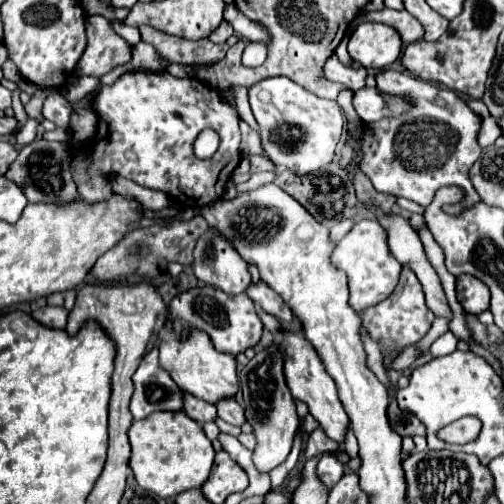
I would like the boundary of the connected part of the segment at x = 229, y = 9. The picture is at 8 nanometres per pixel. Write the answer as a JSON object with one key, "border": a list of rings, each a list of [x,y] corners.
{"border":[[[234,3],[226,5],[226,9],[224,9],[224,21],[230,23],[234,27],[234,31],[240,33],[248,41],[264,41],[264,43],[270,41],[268,31],[260,23],[256,23],[252,19],[248,19],[244,13],[240,13],[240,9],[236,9]]]}

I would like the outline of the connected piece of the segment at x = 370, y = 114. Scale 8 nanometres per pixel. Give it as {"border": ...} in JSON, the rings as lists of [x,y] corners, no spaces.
{"border":[[[364,87],[354,93],[354,109],[364,123],[374,123],[374,121],[380,121],[382,117],[404,113],[406,103],[390,95],[384,95],[378,89]]]}

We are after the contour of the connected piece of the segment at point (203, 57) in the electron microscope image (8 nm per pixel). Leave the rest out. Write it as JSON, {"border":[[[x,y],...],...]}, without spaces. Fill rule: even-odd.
{"border":[[[148,25],[140,27],[140,35],[146,43],[154,45],[156,51],[166,57],[172,63],[182,63],[182,65],[210,65],[226,57],[228,45],[216,45],[210,39],[200,39],[200,41],[188,41],[182,37],[174,37],[168,33],[160,33]]]}

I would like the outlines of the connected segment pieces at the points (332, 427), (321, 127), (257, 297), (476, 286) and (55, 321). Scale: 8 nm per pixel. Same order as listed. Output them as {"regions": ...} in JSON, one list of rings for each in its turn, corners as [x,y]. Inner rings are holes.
{"regions":[[[[284,331],[278,341],[280,341],[278,347],[280,347],[282,357],[284,357],[284,375],[286,375],[288,389],[292,393],[292,397],[296,401],[302,401],[308,405],[310,415],[320,423],[320,427],[324,429],[324,433],[332,441],[336,441],[338,445],[344,445],[344,439],[346,439],[346,433],[350,427],[350,419],[348,419],[348,415],[346,415],[346,411],[338,399],[336,383],[326,373],[326,369],[324,369],[320,357],[316,355],[312,343],[306,341],[302,333],[294,333],[294,331]]],[[[270,77],[260,81],[258,85],[254,85],[252,89],[248,89],[250,95],[250,107],[252,113],[260,125],[260,137],[262,137],[262,149],[264,155],[280,169],[288,169],[296,175],[304,175],[304,173],[314,173],[322,167],[328,167],[334,159],[336,153],[336,145],[342,137],[344,131],[344,113],[340,109],[340,105],[336,101],[328,101],[328,99],[320,99],[308,91],[304,91],[300,85],[292,83],[288,77]],[[294,129],[300,131],[300,137],[294,135]]],[[[262,281],[260,283],[254,283],[246,293],[252,297],[252,301],[256,305],[262,307],[262,311],[274,315],[278,321],[290,323],[290,319],[294,319],[294,313],[290,311],[290,307],[286,303],[282,303],[280,297],[268,285],[264,285]]],[[[460,275],[456,279],[456,291],[458,291],[458,301],[468,313],[482,313],[490,307],[490,293],[488,287],[472,277],[472,275]]],[[[52,305],[36,309],[32,315],[42,325],[54,327],[54,329],[64,329],[66,327],[66,319],[68,319],[68,311],[64,307],[52,307]]]]}

